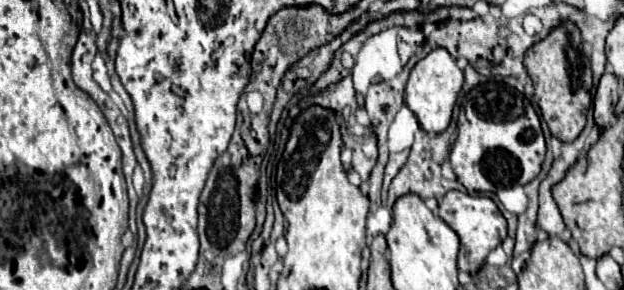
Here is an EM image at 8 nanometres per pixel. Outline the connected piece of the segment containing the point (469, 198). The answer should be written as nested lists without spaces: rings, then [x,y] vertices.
[[[449,191],[443,199],[439,199],[439,217],[459,235],[461,239],[459,269],[467,273],[477,271],[485,263],[489,251],[495,249],[507,237],[507,221],[489,197]]]

